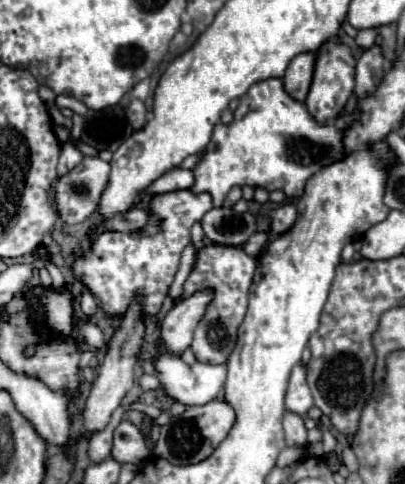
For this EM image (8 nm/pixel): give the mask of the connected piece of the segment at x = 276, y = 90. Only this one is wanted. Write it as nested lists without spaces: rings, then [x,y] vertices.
[[[267,79],[265,83],[253,85],[247,95],[241,97],[241,105],[229,125],[215,127],[213,139],[193,169],[195,183],[191,191],[209,193],[213,207],[221,207],[225,195],[235,185],[261,187],[267,191],[281,189],[289,199],[299,199],[309,175],[339,159],[343,159],[341,131],[327,123],[319,125],[307,107],[283,89],[281,79]]]

